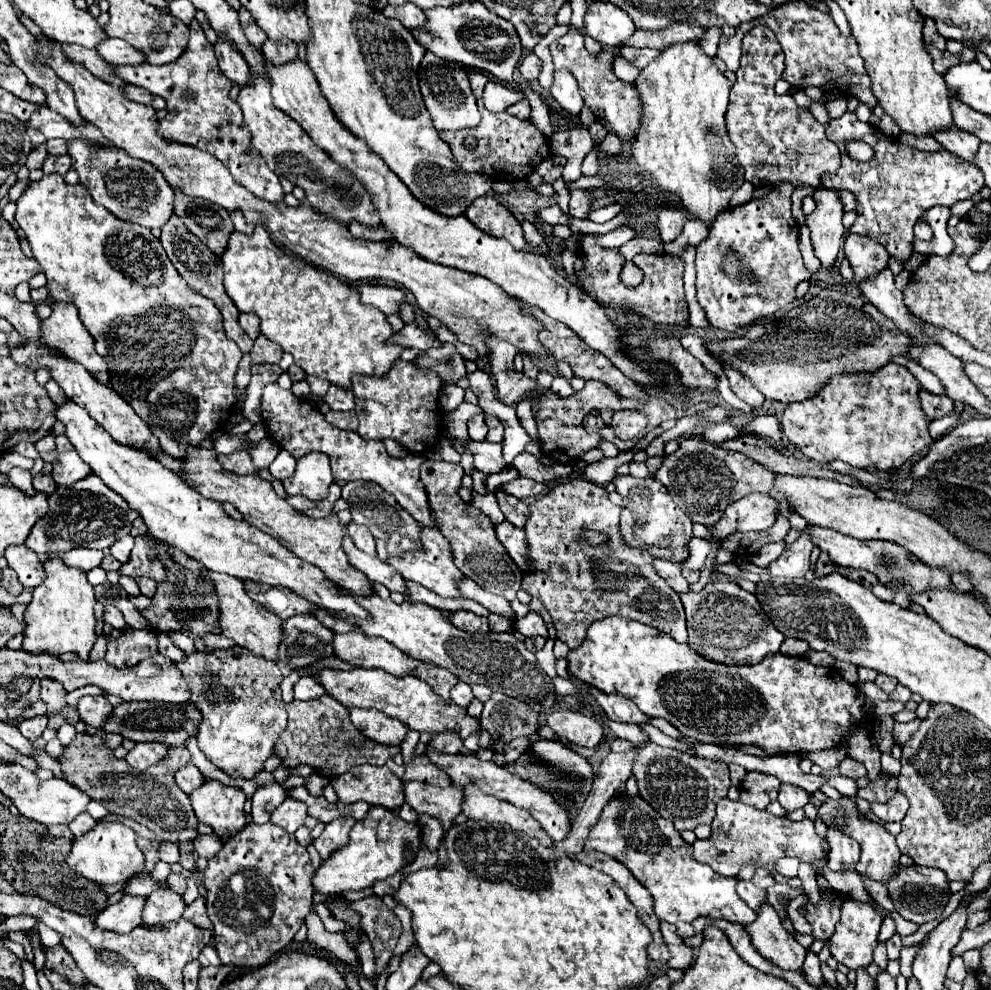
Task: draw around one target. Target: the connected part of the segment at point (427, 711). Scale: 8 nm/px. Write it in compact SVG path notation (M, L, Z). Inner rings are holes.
M321 668L319 682L329 696L341 700L347 708L375 708L391 718L401 720L405 726L417 732L443 732L455 730L461 738L467 738L475 730L479 730L479 722L467 714L465 708L445 702L439 698L427 682L415 676L389 676L389 672L381 672L381 668L353 668L353 670L335 670L335 668Z

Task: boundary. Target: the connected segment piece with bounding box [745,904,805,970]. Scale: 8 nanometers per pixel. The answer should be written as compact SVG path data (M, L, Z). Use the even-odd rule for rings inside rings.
M771 904L757 910L757 920L745 928L757 952L783 970L799 970L805 960L805 948L783 928L777 910Z

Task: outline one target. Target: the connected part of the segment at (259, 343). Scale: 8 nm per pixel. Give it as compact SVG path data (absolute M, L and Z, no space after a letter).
M259 334L257 340L255 340L255 346L253 346L253 350L249 354L251 354L253 364L261 364L261 362L277 364L281 360L281 356L283 356L283 350L275 342L271 342L267 336Z

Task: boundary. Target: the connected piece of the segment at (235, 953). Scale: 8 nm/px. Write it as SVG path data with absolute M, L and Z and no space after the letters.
M249 822L249 824L245 826L245 830L237 832L235 836L231 836L231 838L223 844L223 848L221 848L219 854L215 854L213 858L209 858L209 866L205 868L203 874L205 874L205 888L207 888L207 896L205 896L205 898L207 898L207 914L209 914L211 922L213 922L215 950L217 950L217 954L219 954L219 958L221 958L223 964L233 964L233 966L243 966L243 968L257 968L257 966L261 966L261 964L267 964L279 950L283 950L285 946L289 946L289 942L293 940L295 932L301 928L305 916L309 914L309 910L311 910L311 906L313 906L313 900L311 900L311 898L313 898L311 878L313 878L315 870L313 870L313 866L311 866L311 862L309 862L309 854L307 854L307 850L295 840L293 834L285 832L283 828L277 828L277 826L271 824L271 822L267 822L267 824Z

